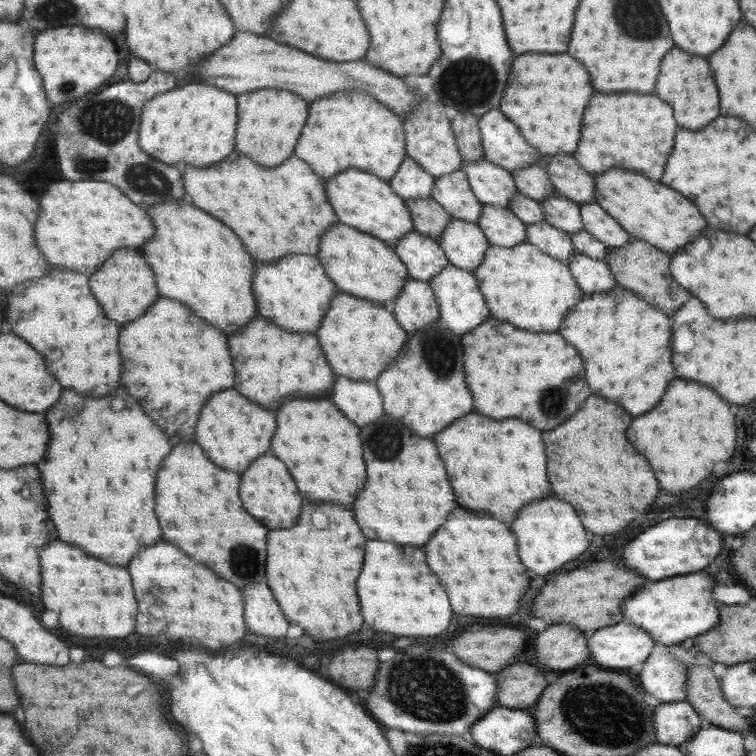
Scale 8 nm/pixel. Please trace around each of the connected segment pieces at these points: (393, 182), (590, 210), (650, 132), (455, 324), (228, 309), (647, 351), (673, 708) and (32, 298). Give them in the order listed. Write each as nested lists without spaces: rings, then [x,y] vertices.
[[[406,157],[398,172],[388,182],[396,194],[405,200],[431,197],[435,176],[428,174],[413,158]]]
[[[597,201],[582,205],[584,230],[607,247],[624,246],[632,240],[617,219],[612,218]]]
[[[596,92],[592,94],[588,114],[584,114],[584,138],[580,138],[580,150],[575,150],[573,156],[584,164],[584,170],[592,170],[596,176],[610,168],[624,168],[660,180],[666,158],[674,146],[676,128],[678,124],[672,116],[672,108],[652,94]]]
[[[448,263],[440,273],[435,274],[430,280],[432,290],[439,303],[439,318],[448,328],[456,330],[456,334],[466,334],[470,328],[474,330],[478,324],[482,324],[491,316],[490,307],[483,297],[483,291],[479,289],[479,281],[475,275],[460,267]]]
[[[188,198],[156,203],[150,207],[150,216],[156,230],[139,251],[156,270],[159,296],[188,304],[201,319],[216,322],[228,334],[247,325],[258,314],[251,287],[256,260],[248,256],[240,238]]]
[[[616,284],[609,291],[584,293],[582,301],[569,310],[563,322],[558,332],[584,354],[592,394],[604,394],[620,402],[620,406],[636,416],[658,404],[668,382],[674,378],[670,352],[672,322],[664,312],[658,312],[647,299]]]
[[[687,701],[658,704],[652,722],[656,743],[668,746],[679,747],[702,728],[700,717]]]
[[[52,266],[44,278],[34,278],[8,292],[8,322],[46,360],[46,366],[64,388],[92,394],[92,398],[112,394],[122,382],[122,360],[118,354],[118,324],[108,320],[100,302],[92,296],[84,274]]]

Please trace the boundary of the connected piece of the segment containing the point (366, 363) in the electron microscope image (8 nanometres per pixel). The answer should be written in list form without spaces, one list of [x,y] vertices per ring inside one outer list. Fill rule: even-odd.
[[[342,292],[336,293],[331,298],[330,306],[324,313],[323,320],[315,334],[319,338],[320,346],[328,358],[330,366],[336,366],[336,370],[334,370],[336,376],[370,382],[374,382],[379,374],[396,360],[396,357],[399,356],[399,350],[406,346],[408,338],[408,332],[395,318],[395,313],[384,309],[384,306],[376,301],[358,298],[356,295]]]

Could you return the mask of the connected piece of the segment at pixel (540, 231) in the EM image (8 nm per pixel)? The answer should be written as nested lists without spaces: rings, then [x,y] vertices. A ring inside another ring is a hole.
[[[545,220],[527,226],[527,242],[562,262],[568,262],[575,253],[571,234],[561,231],[558,227],[552,227]]]

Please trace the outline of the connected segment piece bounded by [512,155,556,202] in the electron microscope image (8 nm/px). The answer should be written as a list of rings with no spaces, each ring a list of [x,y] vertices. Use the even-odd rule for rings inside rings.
[[[552,156],[512,172],[517,192],[540,202],[547,194],[556,192],[546,172],[547,162]]]

